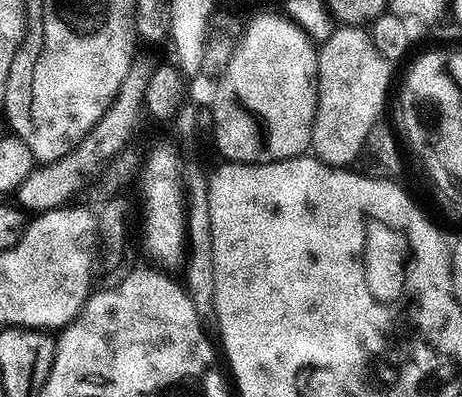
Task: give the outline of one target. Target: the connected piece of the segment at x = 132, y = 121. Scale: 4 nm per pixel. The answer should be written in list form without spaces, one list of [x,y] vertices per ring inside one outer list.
[[[138,52],[131,60],[130,68],[119,87],[114,102],[109,106],[106,114],[84,136],[83,141],[73,152],[62,159],[55,160],[48,165],[37,165],[25,182],[16,191],[16,198],[20,206],[34,214],[47,212],[50,209],[63,207],[76,190],[95,177],[110,161],[114,160],[129,144],[127,144],[137,122],[138,114],[143,109],[146,87],[156,67],[152,57]]]

